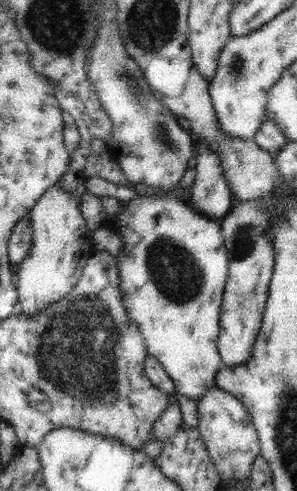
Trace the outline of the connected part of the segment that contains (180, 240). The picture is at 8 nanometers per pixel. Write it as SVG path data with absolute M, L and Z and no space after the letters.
M152 195L152 196L140 196L134 199L132 202L123 201L126 207L117 215L117 219L112 223L113 230L117 230L123 239L122 252L117 256L117 272L120 276L119 287L121 287L121 296L123 297L124 307L129 319L137 323L139 332L143 337L144 343L147 347L147 352L155 357L166 370L166 373L172 378L172 382L175 386L175 393L180 395L186 395L188 399L197 401L198 398L204 396L204 393L214 389L216 387L216 374L220 371L220 368L224 365L222 363L218 348L217 339L219 336L219 315L224 295L226 280L228 279L229 261L224 247L223 235L219 221L210 220L200 215L198 211L193 209L190 204L187 204L184 200L172 195Z

